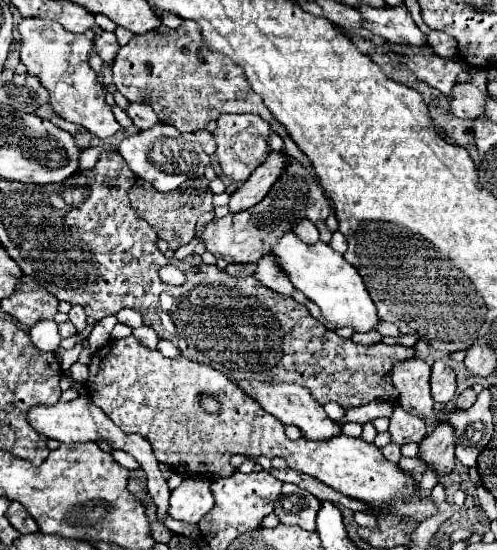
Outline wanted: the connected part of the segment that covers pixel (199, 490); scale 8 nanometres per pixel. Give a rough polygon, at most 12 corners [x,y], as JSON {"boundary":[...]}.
{"boundary":[[186,477],[170,495],[170,517],[198,523],[214,505],[210,481]]}

